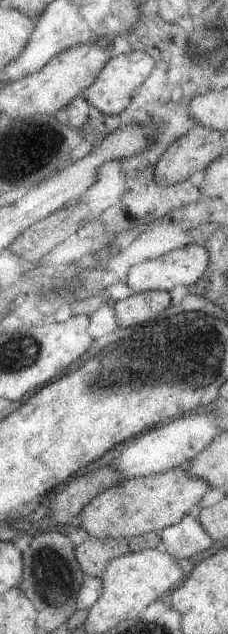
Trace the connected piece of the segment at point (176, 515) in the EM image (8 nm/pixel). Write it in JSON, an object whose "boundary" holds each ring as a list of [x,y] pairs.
{"boundary":[[[184,466],[149,476],[121,480],[109,489],[97,493],[83,509],[77,513],[79,529],[85,535],[96,538],[130,538],[147,532],[157,532],[177,523],[191,507],[195,507],[205,495],[209,486],[203,479],[193,477]]]}

